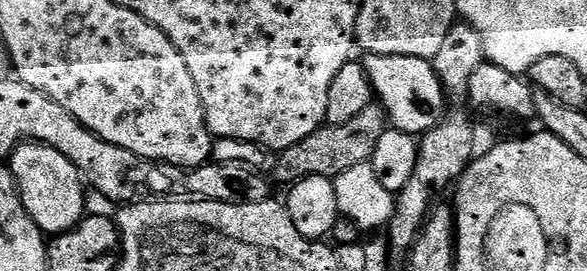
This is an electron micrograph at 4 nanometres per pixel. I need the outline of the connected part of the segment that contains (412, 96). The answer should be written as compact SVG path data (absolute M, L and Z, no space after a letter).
M367 54L365 58L364 66L370 84L374 86L377 102L386 110L389 126L393 130L421 137L442 122L448 111L448 96L442 90L442 83L436 77L431 60L403 55L372 54Z

